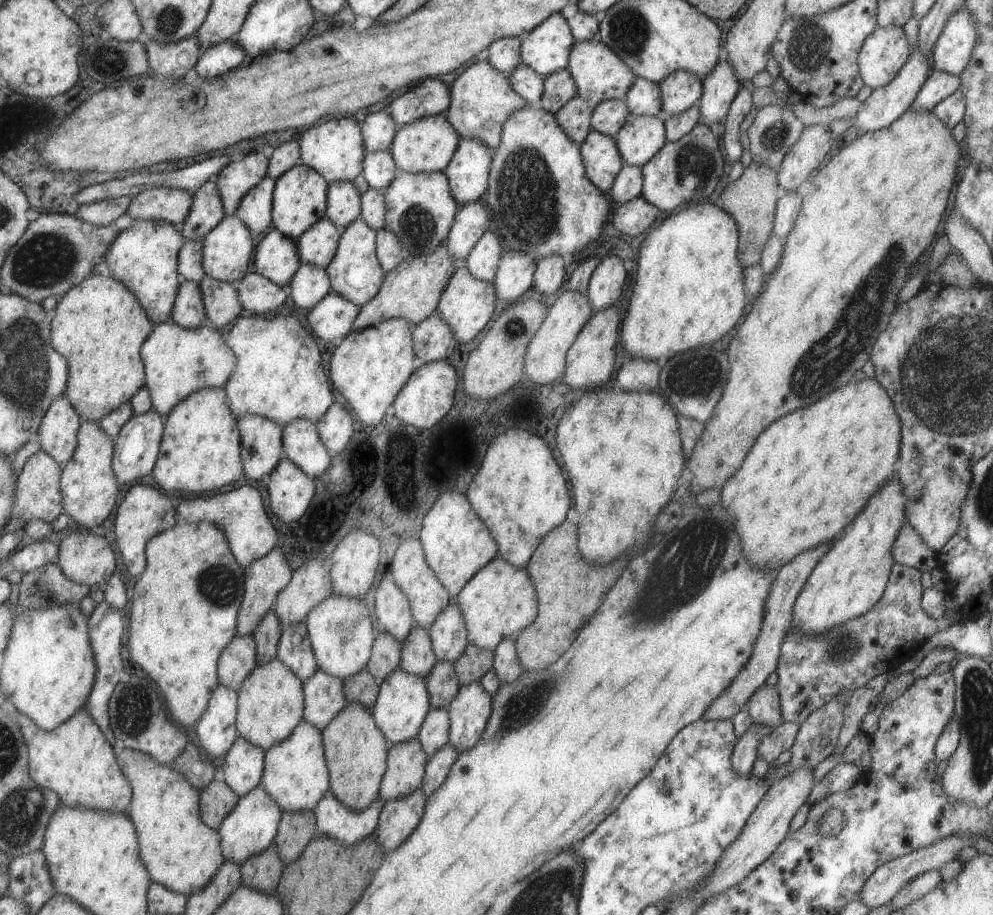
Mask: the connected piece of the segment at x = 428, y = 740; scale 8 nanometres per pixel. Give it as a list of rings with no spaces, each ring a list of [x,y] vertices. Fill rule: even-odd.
[[[446,707],[430,709],[417,736],[428,756],[449,742],[450,725],[449,710]]]

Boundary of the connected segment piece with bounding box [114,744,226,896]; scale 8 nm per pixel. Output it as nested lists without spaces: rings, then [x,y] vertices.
[[[119,744],[114,749],[118,764],[133,788],[130,818],[134,820],[136,834],[139,838],[140,854],[152,882],[160,883],[177,893],[184,893],[186,896],[195,893],[195,890],[203,889],[203,886],[207,885],[212,877],[215,877],[217,870],[226,858],[221,847],[220,833],[205,825],[201,819],[200,790],[194,788],[188,779],[176,769],[157,763],[157,760],[145,752],[126,748],[123,744]]]

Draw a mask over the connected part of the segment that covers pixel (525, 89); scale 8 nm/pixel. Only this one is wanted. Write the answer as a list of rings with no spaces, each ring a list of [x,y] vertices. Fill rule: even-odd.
[[[523,62],[508,77],[513,89],[524,100],[527,100],[531,105],[539,105],[544,94],[545,77]]]

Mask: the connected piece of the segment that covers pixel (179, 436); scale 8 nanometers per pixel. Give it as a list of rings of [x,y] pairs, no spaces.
[[[205,388],[189,394],[166,416],[159,455],[151,472],[154,480],[166,493],[173,491],[175,494],[175,490],[180,490],[180,492],[190,492],[190,494],[202,494],[202,492],[214,492],[222,486],[238,482],[242,473],[241,434],[238,430],[237,418],[228,406],[225,388]]]

